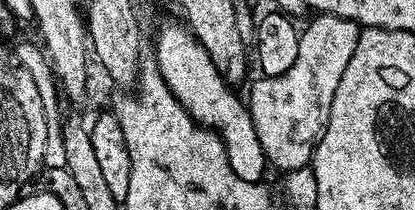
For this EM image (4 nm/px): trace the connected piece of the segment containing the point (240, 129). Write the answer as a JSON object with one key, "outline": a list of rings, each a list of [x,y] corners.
{"outline":[[[186,24],[163,25],[155,37],[155,58],[153,64],[159,69],[160,75],[169,87],[169,91],[187,108],[187,113],[198,125],[212,129],[223,139],[223,146],[227,152],[229,163],[233,171],[237,171],[237,179],[245,179],[245,183],[259,183],[264,180],[263,172],[269,169],[269,162],[265,151],[261,147],[261,139],[257,139],[257,131],[253,127],[251,110],[238,97],[236,90],[227,84],[226,79],[219,74],[217,67],[213,67],[213,59],[209,59],[209,51],[201,47],[201,43],[192,35]]]}

